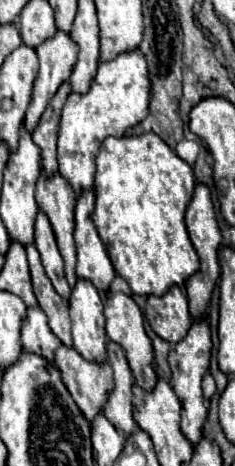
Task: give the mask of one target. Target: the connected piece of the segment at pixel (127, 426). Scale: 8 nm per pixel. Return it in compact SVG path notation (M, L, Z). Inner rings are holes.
M110 342L108 344L108 362L114 370L114 390L110 392L110 398L102 410L102 414L118 428L118 432L130 436L136 430L136 422L132 416L132 386L134 386L134 376L132 370L126 362L124 350Z

